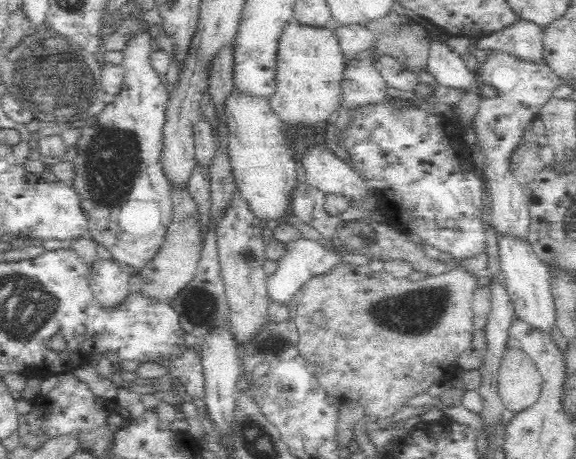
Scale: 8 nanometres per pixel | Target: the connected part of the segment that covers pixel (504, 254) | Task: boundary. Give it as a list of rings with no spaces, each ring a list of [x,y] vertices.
[[[499,235],[499,256],[500,268],[506,275],[506,285],[508,285],[508,293],[515,306],[515,318],[527,324],[530,329],[542,333],[546,337],[552,338],[552,332],[558,330],[558,311],[556,311],[556,299],[552,293],[551,273],[547,264],[540,260],[532,250],[531,245],[527,242],[524,244],[521,240],[506,240]]]

